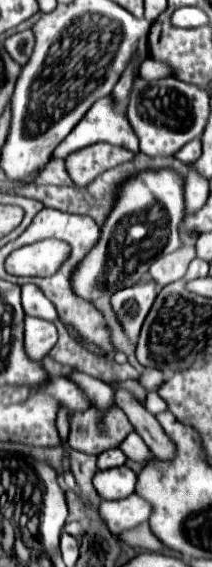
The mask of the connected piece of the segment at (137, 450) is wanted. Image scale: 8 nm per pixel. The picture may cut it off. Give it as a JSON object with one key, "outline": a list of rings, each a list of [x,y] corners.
{"outline":[[[137,433],[127,435],[127,439],[123,439],[119,447],[125,453],[125,457],[135,463],[149,463],[153,459],[153,453],[149,451],[149,447],[143,443],[143,439]]]}

